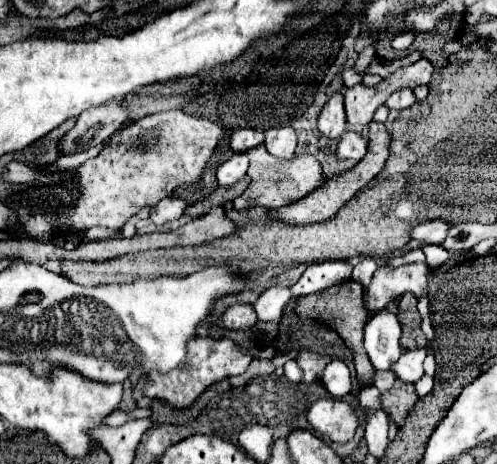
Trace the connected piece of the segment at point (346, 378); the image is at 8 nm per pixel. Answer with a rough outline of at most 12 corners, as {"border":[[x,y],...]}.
{"border":[[334,359],[322,373],[322,383],[334,397],[352,389],[350,369]]}

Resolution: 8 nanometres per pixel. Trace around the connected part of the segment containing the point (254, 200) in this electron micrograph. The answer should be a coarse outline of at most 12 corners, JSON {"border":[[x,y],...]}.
{"border":[[246,151],[248,189],[234,209],[282,207],[324,183],[312,155]]}

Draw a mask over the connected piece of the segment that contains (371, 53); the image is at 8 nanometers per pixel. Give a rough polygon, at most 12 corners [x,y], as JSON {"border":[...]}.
{"border":[[376,47],[362,49],[356,61],[356,71],[364,71],[366,65],[376,59]]}

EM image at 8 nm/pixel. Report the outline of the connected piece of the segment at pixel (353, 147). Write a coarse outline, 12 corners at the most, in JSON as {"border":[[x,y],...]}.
{"border":[[346,131],[336,149],[338,159],[360,161],[368,139]]}

